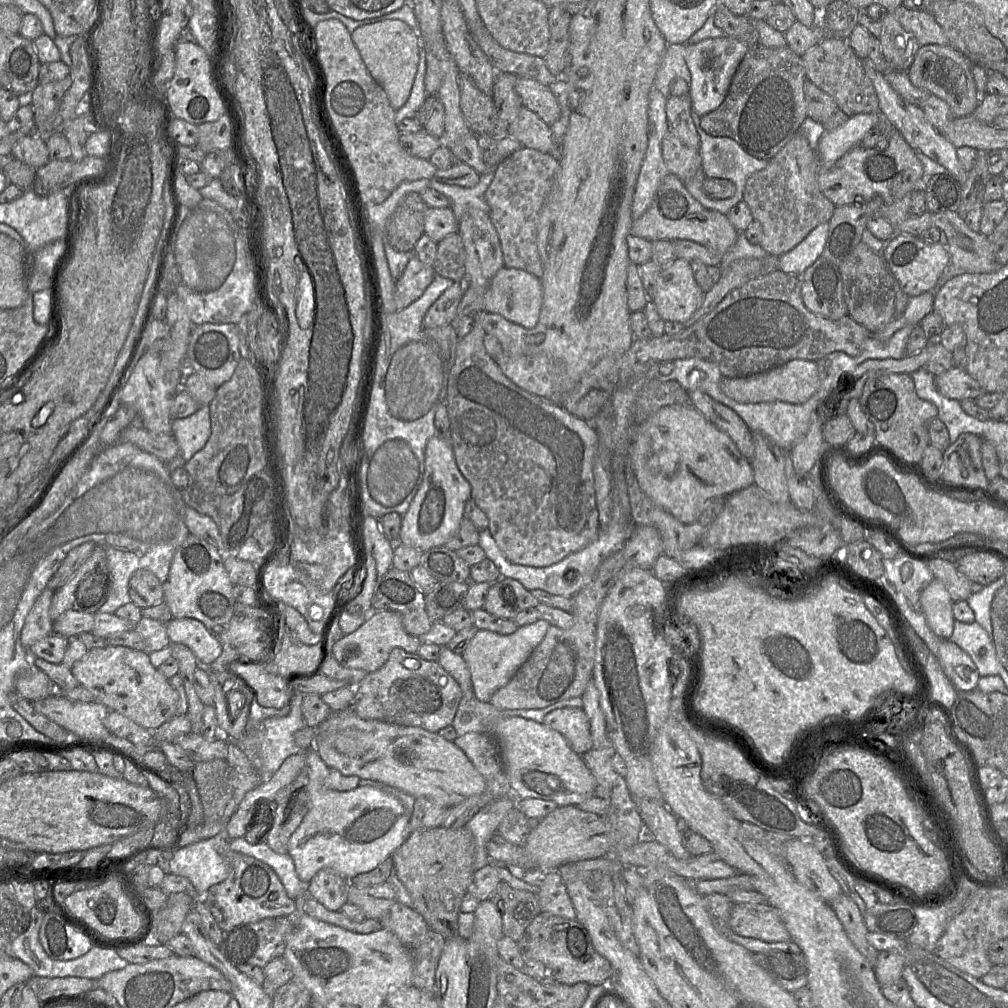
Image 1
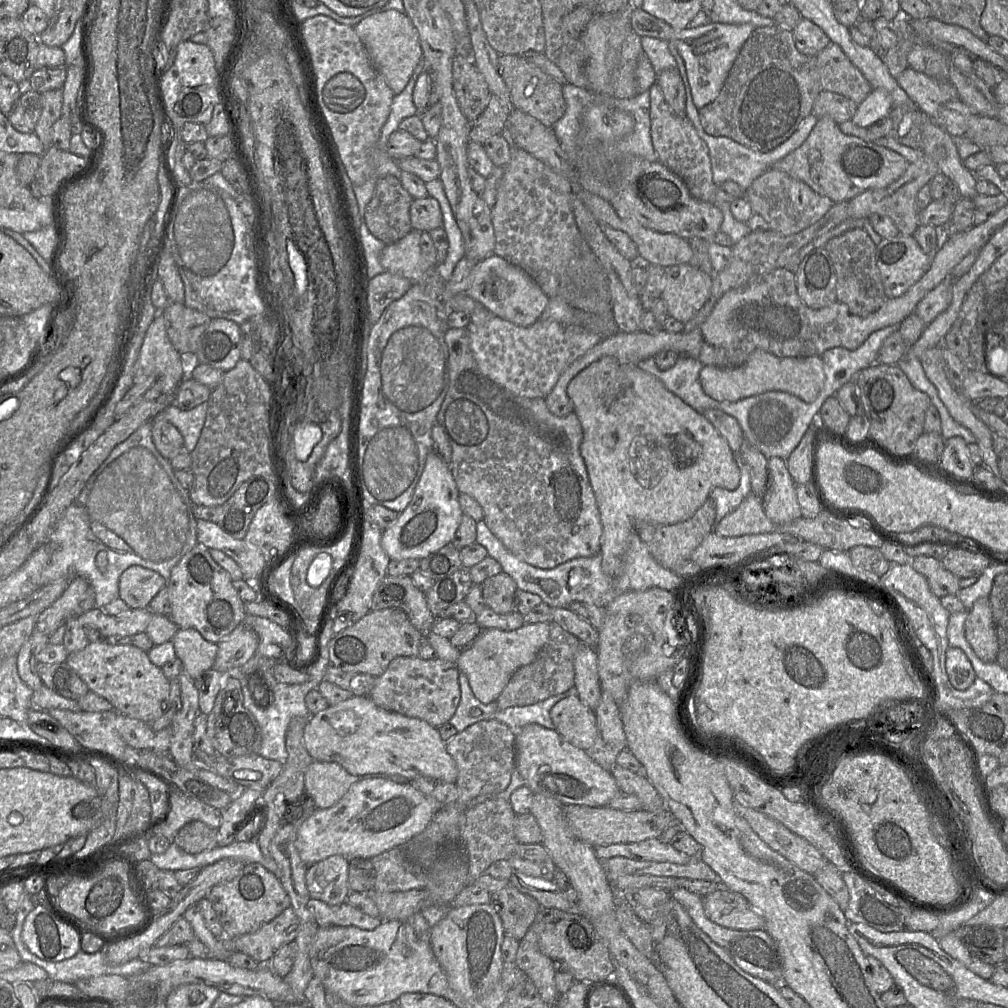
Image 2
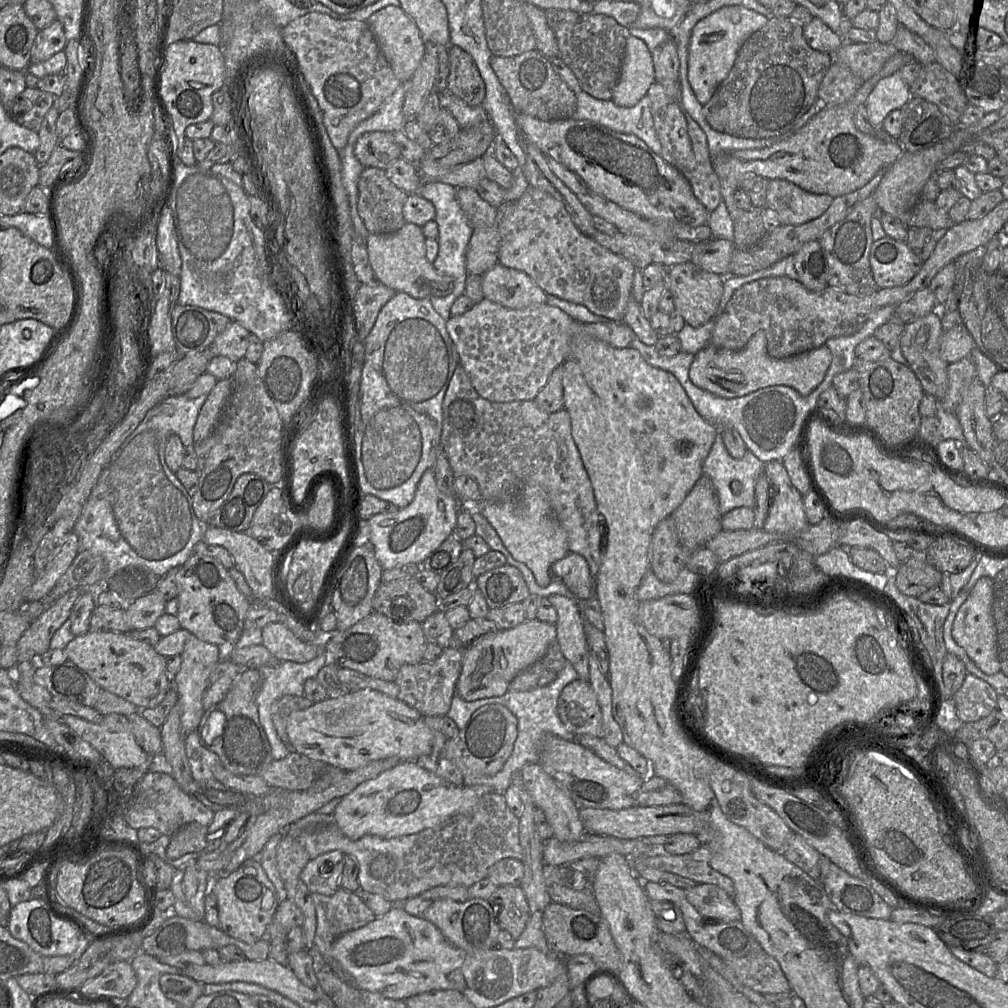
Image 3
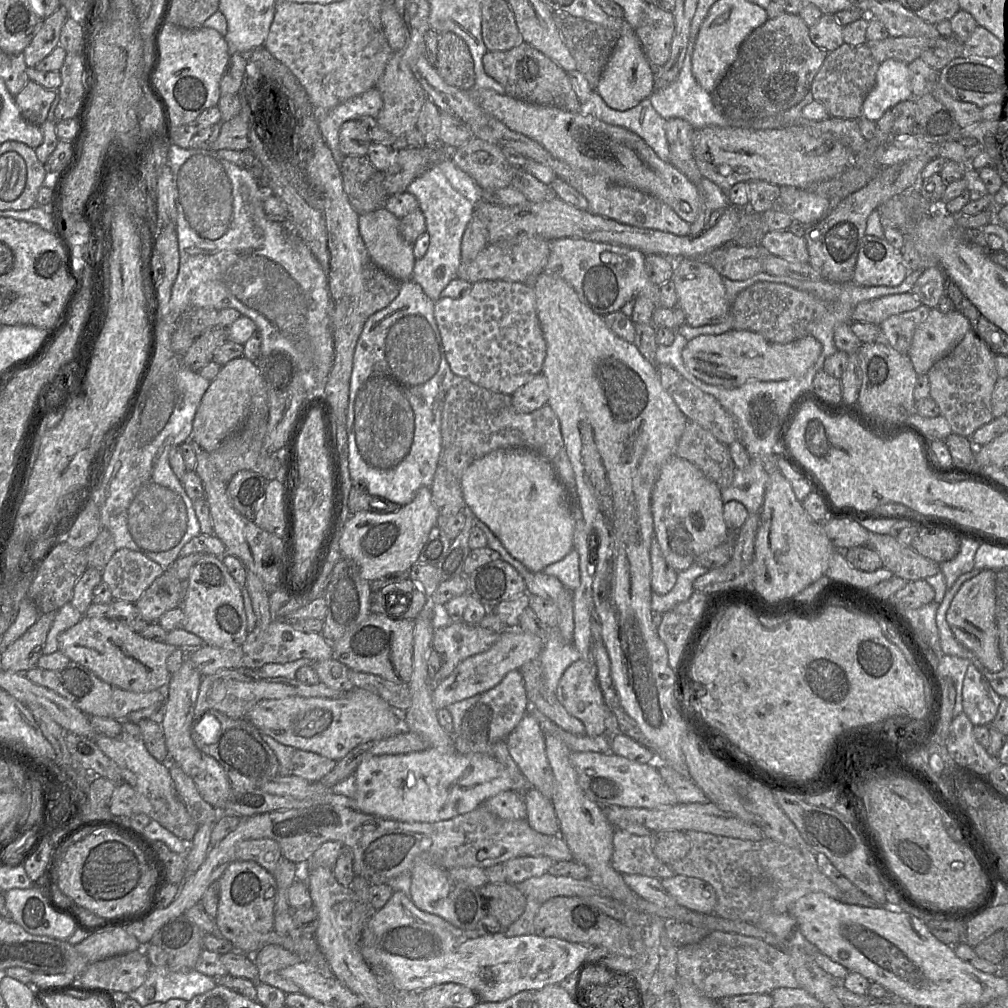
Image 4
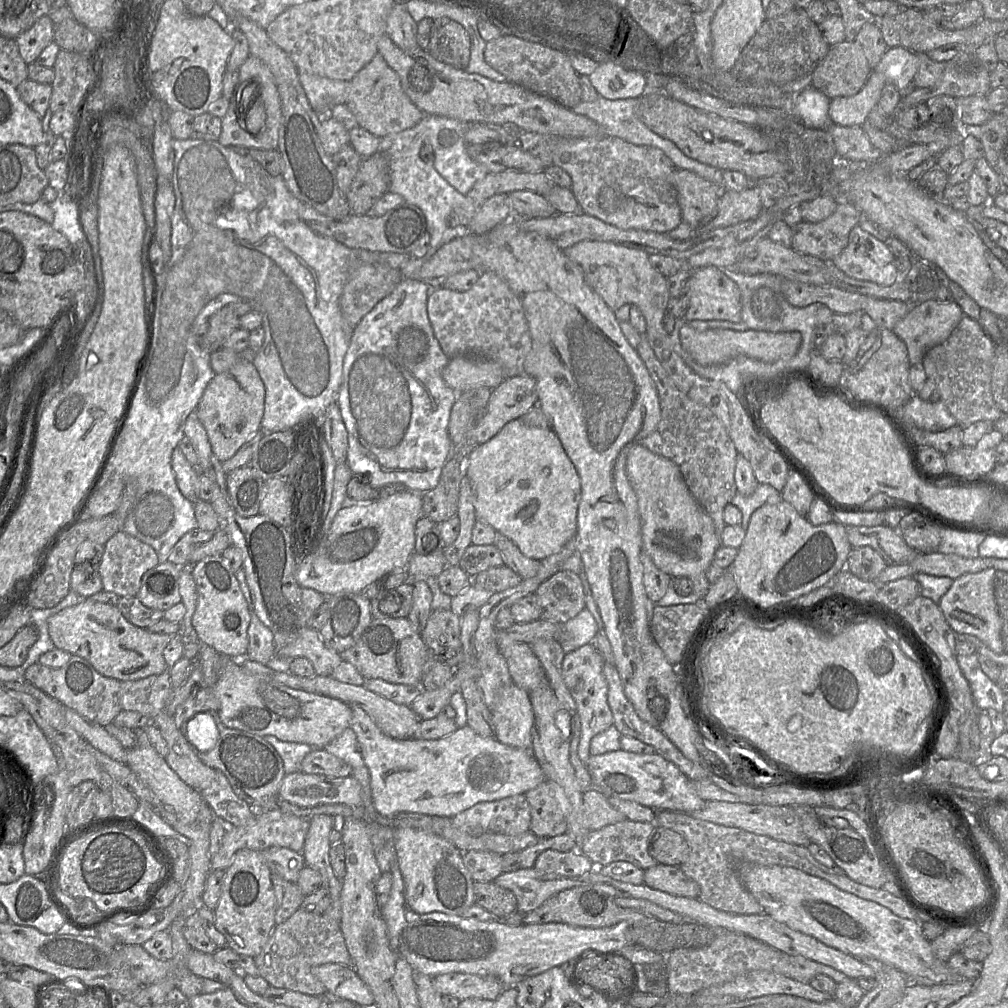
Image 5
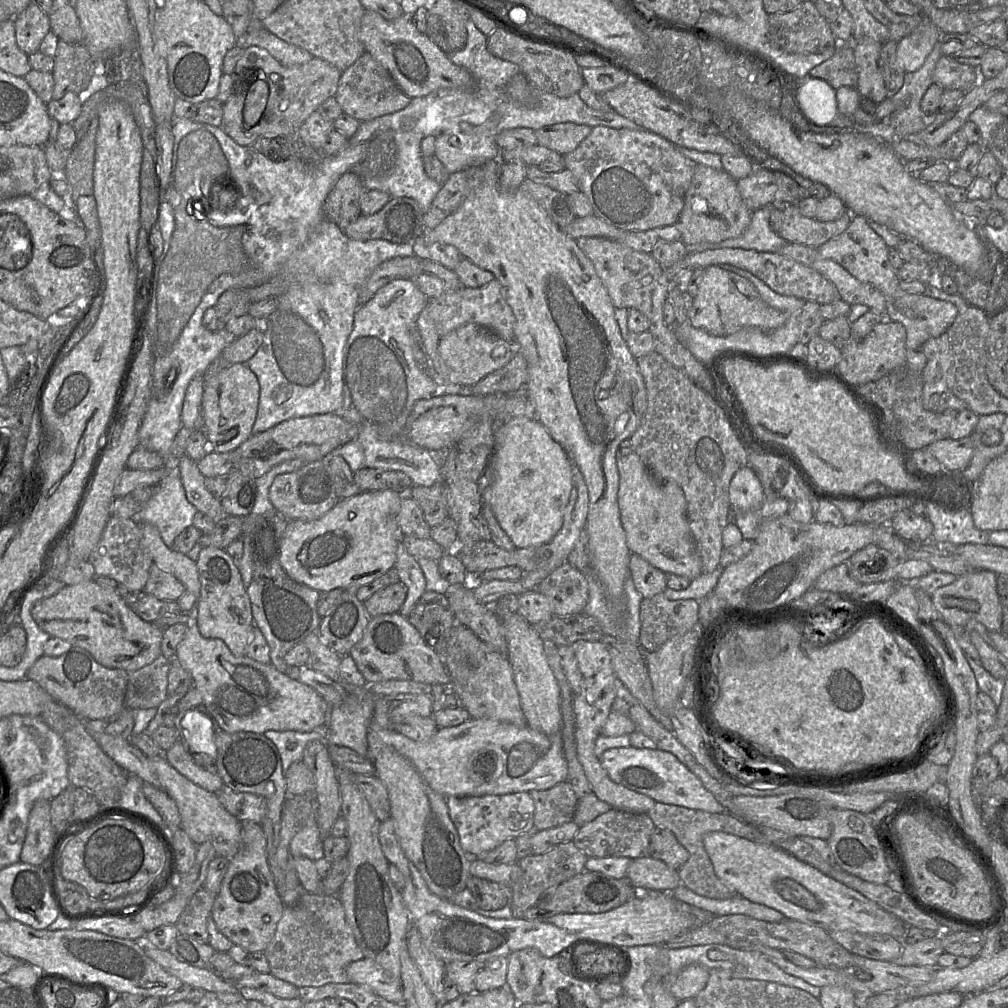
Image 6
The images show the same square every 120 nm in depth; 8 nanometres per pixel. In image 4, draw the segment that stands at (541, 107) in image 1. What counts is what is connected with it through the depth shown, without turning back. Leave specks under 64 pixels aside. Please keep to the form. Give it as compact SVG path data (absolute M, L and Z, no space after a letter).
M526 42L506 51L487 51L483 57L483 66L487 74L503 85L506 94L513 98L568 112L579 111L581 103L567 72Z

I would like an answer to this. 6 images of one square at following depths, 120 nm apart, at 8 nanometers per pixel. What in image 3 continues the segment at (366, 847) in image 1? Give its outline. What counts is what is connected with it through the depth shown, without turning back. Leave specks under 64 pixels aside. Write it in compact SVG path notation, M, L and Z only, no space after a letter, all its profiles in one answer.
M401 761L342 797L333 815L340 831L352 840L365 835L389 839L416 834L453 816L467 814L487 793L489 789L484 785L456 786L420 767L416 761Z

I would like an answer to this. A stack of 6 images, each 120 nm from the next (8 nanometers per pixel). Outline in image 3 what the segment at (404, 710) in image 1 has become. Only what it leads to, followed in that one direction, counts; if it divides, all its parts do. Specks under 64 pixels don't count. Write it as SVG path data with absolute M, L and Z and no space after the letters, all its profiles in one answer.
M450 645L433 662L420 662L401 666L395 683L399 687L398 699L416 709L423 717L446 716L451 707L455 687L462 667L464 646Z

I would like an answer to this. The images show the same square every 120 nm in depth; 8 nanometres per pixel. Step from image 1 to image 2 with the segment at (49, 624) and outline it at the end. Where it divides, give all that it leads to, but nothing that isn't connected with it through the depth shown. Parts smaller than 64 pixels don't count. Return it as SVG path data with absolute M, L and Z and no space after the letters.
M33 631L17 655L17 670L20 678L32 690L42 687L38 672L38 654L49 643L49 636Z

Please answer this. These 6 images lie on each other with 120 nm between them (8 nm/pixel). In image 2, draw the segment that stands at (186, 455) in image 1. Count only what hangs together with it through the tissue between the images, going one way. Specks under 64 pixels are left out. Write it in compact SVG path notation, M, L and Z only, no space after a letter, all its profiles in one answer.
M203 402L190 410L181 410L171 404L156 416L163 417L178 429L183 436L185 448L191 453L203 429L207 407L208 403Z

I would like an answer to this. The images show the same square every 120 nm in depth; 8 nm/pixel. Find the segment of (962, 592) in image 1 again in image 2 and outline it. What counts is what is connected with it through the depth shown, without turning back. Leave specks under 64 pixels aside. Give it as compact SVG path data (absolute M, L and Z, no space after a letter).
M918 555L909 562L927 581L931 592L939 598L956 595L960 590L960 578L945 569L934 557Z

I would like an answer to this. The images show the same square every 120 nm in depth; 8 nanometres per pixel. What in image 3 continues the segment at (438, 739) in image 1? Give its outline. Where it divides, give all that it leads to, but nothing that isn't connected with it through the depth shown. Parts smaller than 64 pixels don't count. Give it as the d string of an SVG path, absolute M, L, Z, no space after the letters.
M362 689L350 691L338 698L328 697L304 710L292 712L286 730L293 751L347 772L375 760L398 757L401 761L416 761L419 757L430 754L433 735L423 718L416 709L399 699L373 689Z

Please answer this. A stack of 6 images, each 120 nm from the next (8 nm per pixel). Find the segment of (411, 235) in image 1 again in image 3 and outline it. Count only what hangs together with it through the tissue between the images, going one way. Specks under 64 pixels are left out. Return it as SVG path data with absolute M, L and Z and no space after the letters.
M365 167L358 180L358 212L374 234L398 231L405 223L403 206L408 194L387 177L385 170Z

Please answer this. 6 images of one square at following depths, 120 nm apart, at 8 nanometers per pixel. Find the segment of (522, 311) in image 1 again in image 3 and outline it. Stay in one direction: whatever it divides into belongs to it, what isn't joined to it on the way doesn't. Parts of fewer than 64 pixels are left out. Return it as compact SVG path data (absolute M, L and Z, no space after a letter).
M500 263L482 276L484 298L510 309L546 303L547 294L524 272Z

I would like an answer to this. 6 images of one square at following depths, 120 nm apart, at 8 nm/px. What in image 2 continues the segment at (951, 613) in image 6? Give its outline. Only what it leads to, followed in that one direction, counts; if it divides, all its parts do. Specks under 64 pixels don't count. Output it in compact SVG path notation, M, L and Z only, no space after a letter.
M989 597L977 599L964 625L965 638L975 654L986 663L996 661L998 641L995 633Z

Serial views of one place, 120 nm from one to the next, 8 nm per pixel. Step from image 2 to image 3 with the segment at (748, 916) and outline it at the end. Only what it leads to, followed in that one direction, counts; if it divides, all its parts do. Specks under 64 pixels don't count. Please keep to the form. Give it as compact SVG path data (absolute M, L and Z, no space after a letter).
M697 883L685 889L686 898L707 919L717 922L740 920L740 911L734 900L714 884Z

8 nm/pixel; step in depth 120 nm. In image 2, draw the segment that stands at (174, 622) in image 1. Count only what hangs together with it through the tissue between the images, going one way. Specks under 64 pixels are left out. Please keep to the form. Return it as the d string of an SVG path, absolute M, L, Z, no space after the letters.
M179 628L171 641L176 657L182 662L182 670L192 679L213 667L218 645L204 639L197 630Z

